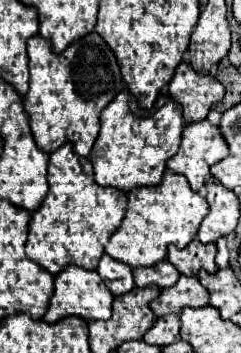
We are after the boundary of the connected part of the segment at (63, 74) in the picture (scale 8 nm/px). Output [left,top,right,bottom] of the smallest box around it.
[23,33,123,157]

